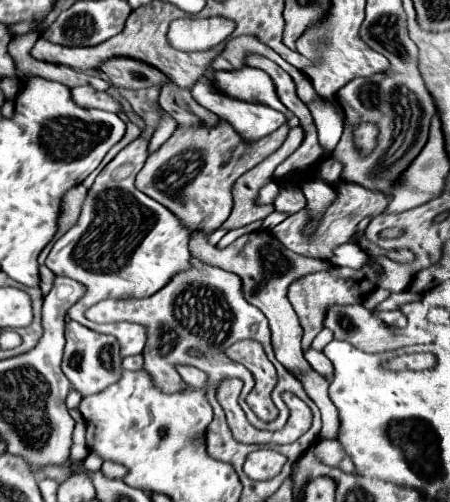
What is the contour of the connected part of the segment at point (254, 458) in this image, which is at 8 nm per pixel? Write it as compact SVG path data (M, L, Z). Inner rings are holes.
M264 448L248 455L243 470L252 480L265 481L278 475L286 461L284 455Z

